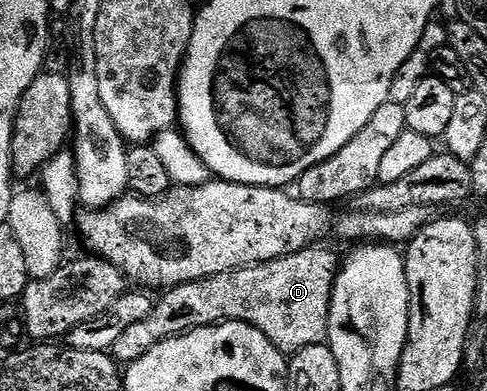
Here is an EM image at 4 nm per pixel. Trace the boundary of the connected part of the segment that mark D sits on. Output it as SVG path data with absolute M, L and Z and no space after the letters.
M327 247L302 249L293 255L168 288L164 297L155 301L153 311L141 323L128 327L109 352L116 361L130 363L165 339L223 321L244 321L257 327L284 355L294 355L310 345L322 345L327 340L331 292L341 264L338 256L335 258L323 248Z

